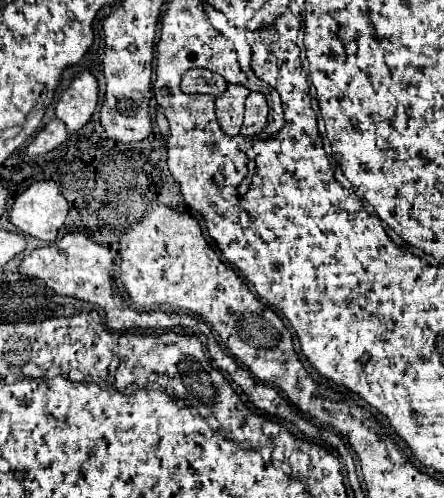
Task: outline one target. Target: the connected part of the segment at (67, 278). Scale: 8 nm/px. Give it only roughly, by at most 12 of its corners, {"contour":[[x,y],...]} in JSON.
{"contour":[[66,233],[18,271],[102,307],[108,329],[158,327],[112,287],[114,255]]}

